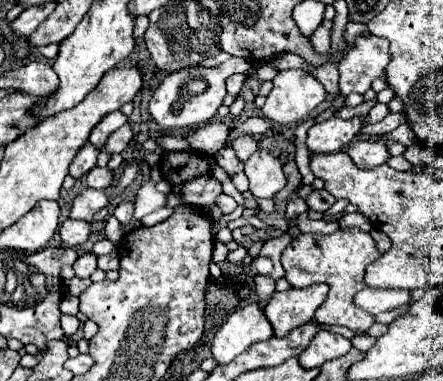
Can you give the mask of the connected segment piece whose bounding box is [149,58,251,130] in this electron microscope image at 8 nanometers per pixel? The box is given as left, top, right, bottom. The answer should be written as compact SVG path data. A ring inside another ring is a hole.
M229 58L227 62L207 68L207 66L191 66L191 68L183 68L177 70L173 74L169 74L159 88L155 90L151 102L149 102L149 114L151 118L159 124L161 130L173 130L173 128L193 128L197 124L205 124L209 122L215 114L217 108L221 106L227 90L225 90L225 80L231 74L245 74L251 68L249 60L245 58Z

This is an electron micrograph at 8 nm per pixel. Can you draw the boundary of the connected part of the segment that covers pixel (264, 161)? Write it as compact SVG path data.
M255 152L245 162L245 174L249 178L249 192L257 198L275 198L275 194L287 184L281 170L281 162L271 152Z

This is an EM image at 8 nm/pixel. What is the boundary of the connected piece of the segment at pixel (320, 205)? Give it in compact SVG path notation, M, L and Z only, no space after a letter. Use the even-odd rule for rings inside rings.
M313 190L309 196L307 196L307 204L311 210L315 212L325 212L329 210L329 206L335 204L335 198L333 194L329 194L327 190Z

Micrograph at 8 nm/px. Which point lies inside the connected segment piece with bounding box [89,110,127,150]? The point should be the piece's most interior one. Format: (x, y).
(109, 124)

